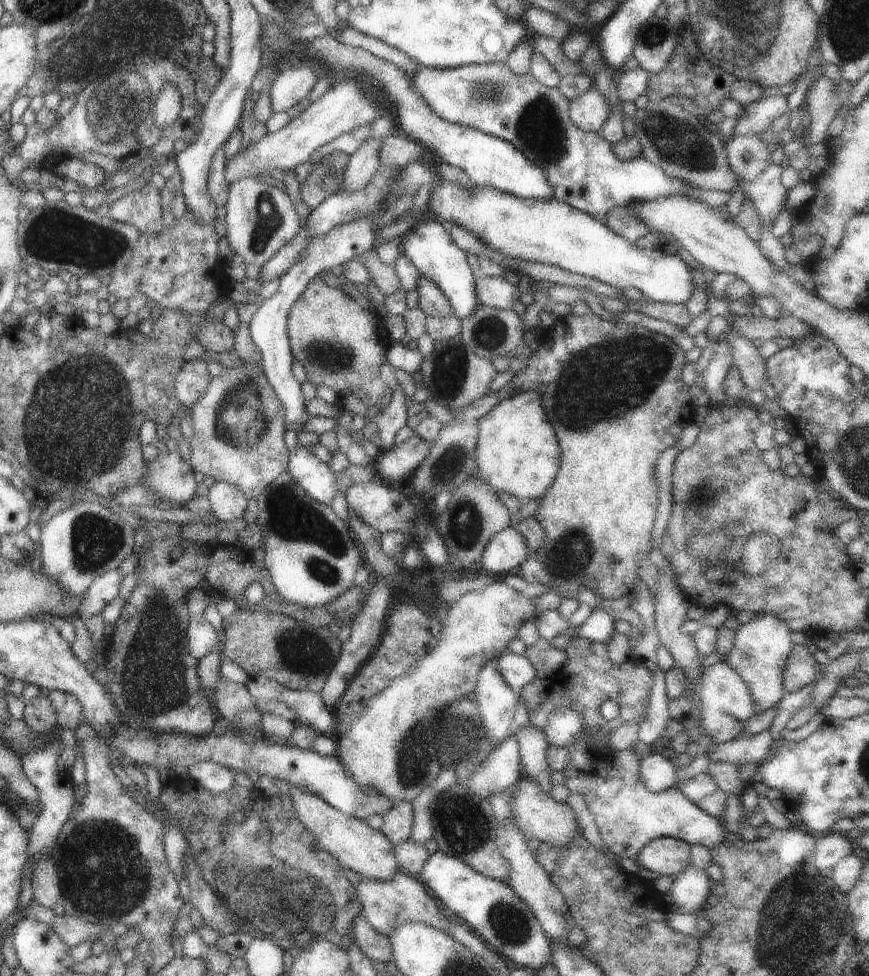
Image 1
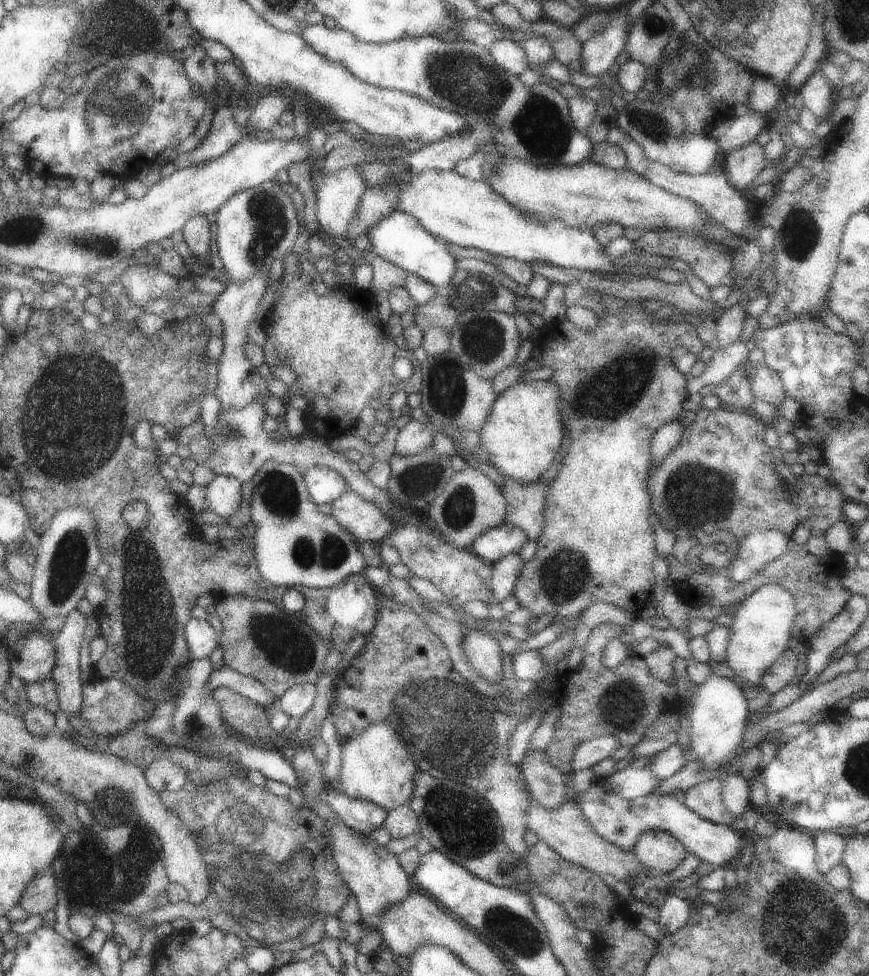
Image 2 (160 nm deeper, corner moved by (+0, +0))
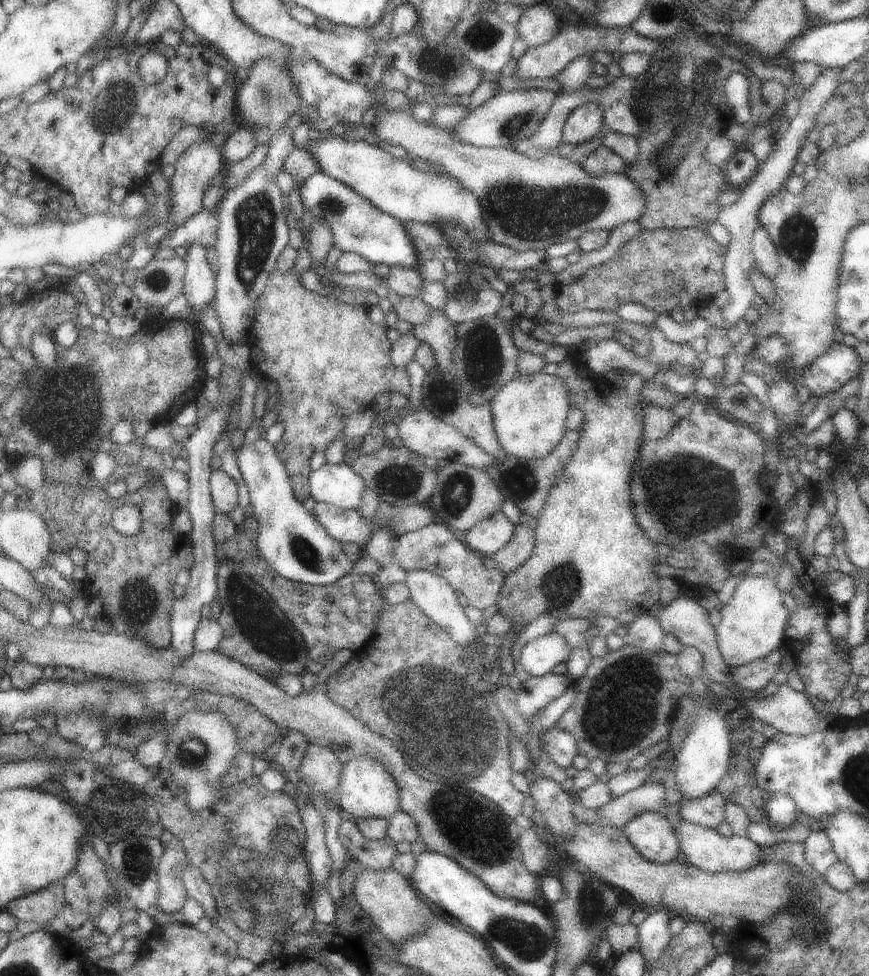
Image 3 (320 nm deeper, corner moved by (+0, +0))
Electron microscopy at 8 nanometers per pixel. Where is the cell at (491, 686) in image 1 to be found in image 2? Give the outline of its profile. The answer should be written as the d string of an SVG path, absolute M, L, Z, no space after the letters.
M467 628L462 648L468 661L480 676L484 676L494 684L505 686L506 680L502 671L503 651L492 636L474 628Z

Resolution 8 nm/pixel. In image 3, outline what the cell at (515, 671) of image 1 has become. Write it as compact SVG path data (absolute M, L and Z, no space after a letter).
M554 628L550 633L536 637L520 649L519 666L524 666L529 676L550 673L560 662L566 662L574 650L572 645Z

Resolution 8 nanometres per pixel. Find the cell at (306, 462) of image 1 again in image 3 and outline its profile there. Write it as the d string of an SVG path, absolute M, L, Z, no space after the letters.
M345 463L323 464L310 474L310 496L343 509L359 510L366 483Z

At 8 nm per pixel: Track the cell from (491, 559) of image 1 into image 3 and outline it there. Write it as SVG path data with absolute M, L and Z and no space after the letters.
M500 510L460 534L465 545L480 556L491 557L514 537L516 525Z

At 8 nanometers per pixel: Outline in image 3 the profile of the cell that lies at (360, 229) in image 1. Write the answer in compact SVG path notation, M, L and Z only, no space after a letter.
M531 88L504 92L494 95L483 104L474 108L463 120L457 129L450 132L457 138L457 141L475 147L507 147L520 139L525 139L539 129L543 118L551 110L551 106L557 94L552 90Z

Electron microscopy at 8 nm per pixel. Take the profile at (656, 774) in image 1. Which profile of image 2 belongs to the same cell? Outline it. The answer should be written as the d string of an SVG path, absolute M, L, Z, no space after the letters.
M648 764L632 768L628 766L624 770L614 772L604 782L604 786L610 788L612 794L616 794L624 800L633 800L653 793L654 790L660 788L660 784L662 784L662 780L652 774Z

